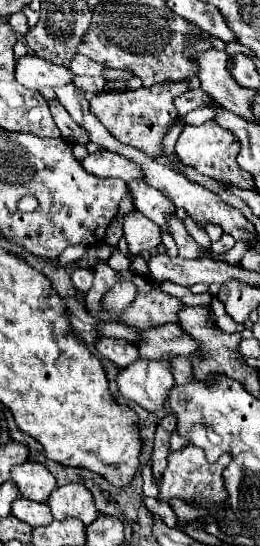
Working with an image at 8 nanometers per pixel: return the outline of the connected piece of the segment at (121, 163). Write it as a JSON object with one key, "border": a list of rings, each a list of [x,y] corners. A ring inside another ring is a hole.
{"border":[[[96,152],[96,154],[88,154],[86,160],[82,162],[82,166],[98,176],[98,178],[122,178],[126,184],[130,184],[132,180],[142,180],[144,174],[140,170],[140,166],[120,154],[114,152]]]}

